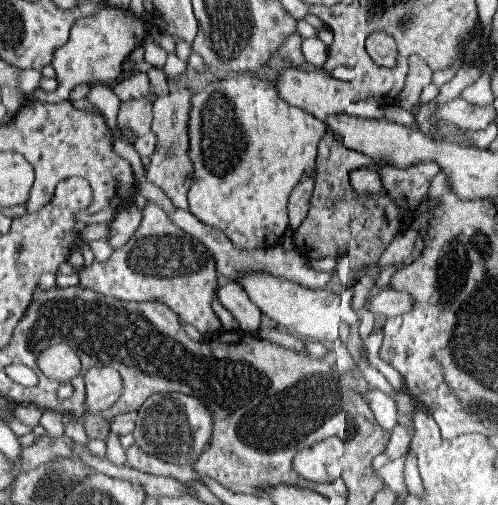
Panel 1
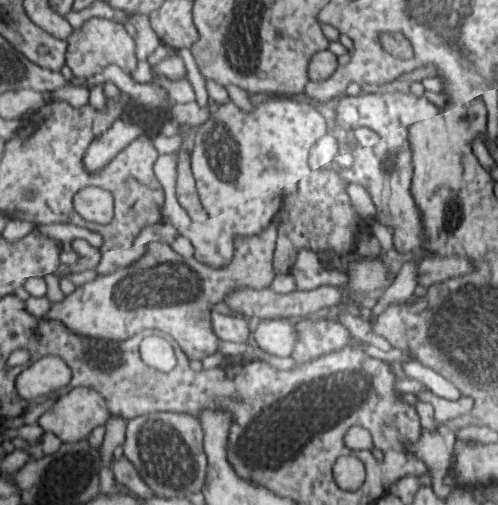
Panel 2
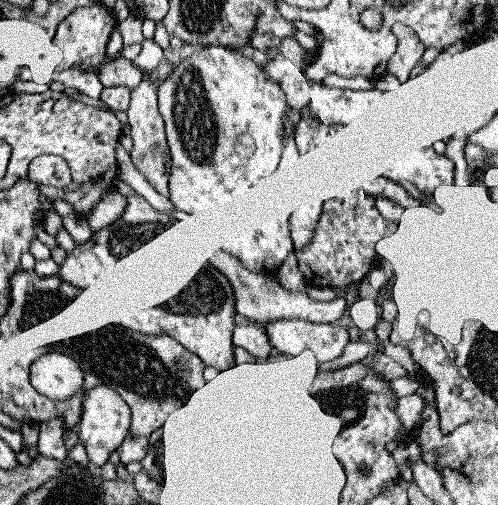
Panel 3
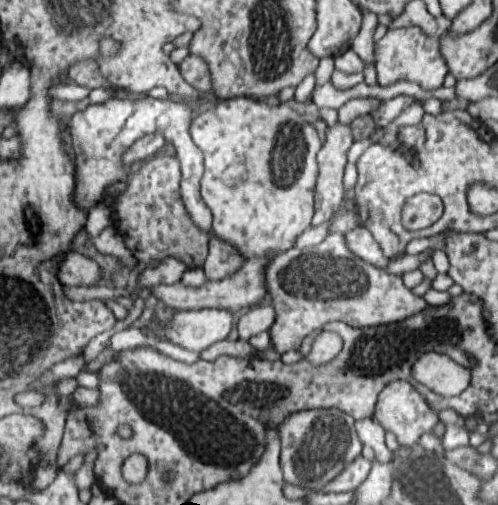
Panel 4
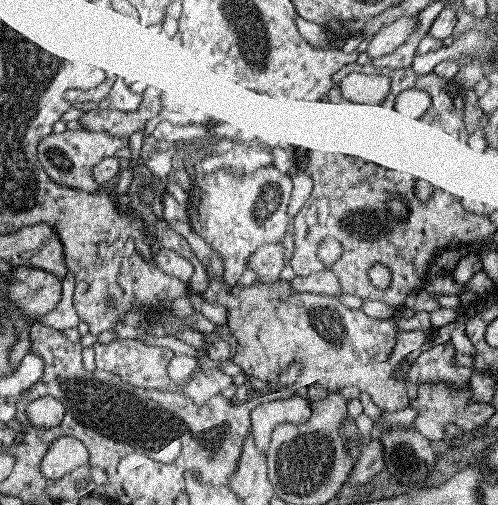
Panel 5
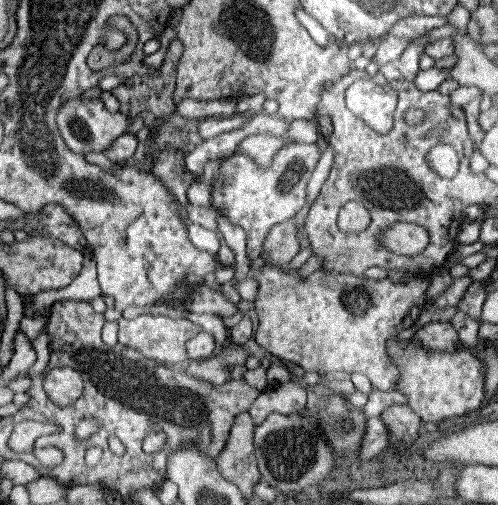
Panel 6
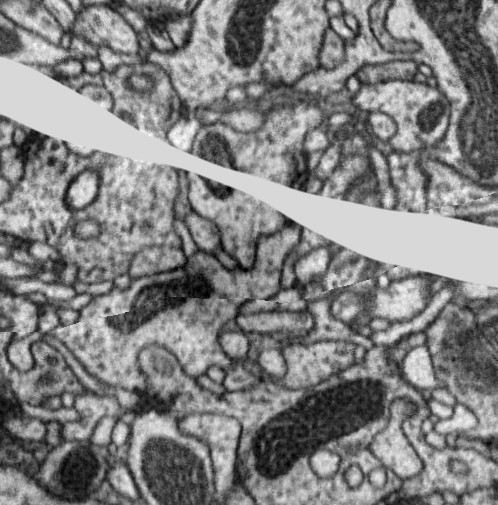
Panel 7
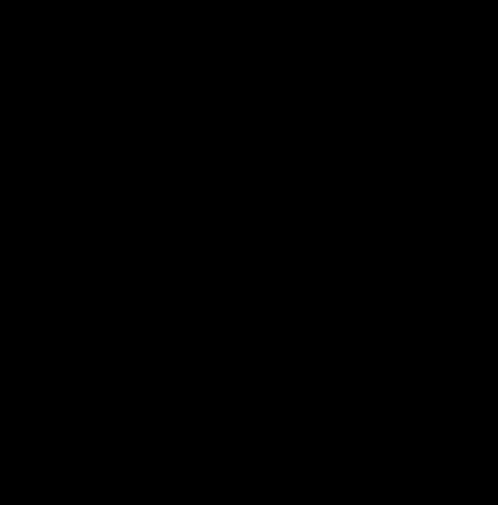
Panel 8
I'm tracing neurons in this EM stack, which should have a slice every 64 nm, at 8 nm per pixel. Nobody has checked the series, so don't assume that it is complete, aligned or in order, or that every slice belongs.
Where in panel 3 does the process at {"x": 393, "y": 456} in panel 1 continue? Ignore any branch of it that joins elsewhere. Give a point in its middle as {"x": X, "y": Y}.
{"x": 408, "y": 410}

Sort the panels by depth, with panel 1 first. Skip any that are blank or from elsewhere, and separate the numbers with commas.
1, 3, 4, 2, 7, 5, 6

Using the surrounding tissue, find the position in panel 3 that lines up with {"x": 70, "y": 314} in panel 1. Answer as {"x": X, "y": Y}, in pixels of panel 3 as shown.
{"x": 56, "y": 308}

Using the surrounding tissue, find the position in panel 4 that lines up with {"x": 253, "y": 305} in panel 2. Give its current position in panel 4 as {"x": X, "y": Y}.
{"x": 228, "y": 299}

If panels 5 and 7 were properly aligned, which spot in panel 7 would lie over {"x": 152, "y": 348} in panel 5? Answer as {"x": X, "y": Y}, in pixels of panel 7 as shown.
{"x": 303, "y": 349}

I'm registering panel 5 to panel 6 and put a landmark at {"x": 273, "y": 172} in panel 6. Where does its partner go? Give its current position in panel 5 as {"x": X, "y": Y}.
{"x": 248, "y": 201}

